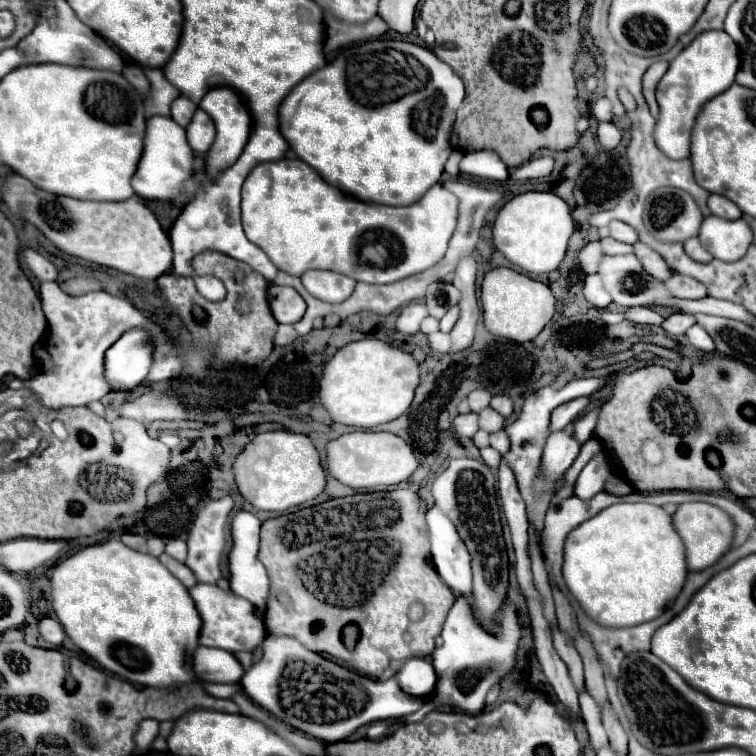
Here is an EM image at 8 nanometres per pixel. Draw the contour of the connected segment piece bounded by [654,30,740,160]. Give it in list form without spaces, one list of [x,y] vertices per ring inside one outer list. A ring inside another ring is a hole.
[[[706,30],[696,36],[672,62],[668,72],[656,86],[656,100],[660,114],[654,126],[656,146],[672,160],[690,156],[690,130],[702,104],[724,92],[738,72],[738,48],[734,40],[722,30]]]

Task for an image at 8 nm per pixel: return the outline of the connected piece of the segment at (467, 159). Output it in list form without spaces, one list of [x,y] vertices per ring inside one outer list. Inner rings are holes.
[[[494,150],[464,154],[460,162],[460,174],[484,178],[484,180],[496,180],[496,182],[508,180],[508,168]]]

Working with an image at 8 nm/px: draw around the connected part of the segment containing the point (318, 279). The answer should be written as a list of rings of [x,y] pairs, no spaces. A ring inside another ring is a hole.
[[[310,270],[302,274],[302,284],[314,298],[328,304],[338,304],[352,294],[356,280],[328,270]]]

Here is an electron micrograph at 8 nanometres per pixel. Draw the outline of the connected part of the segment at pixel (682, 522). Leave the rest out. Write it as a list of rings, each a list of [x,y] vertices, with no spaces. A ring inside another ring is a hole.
[[[686,502],[678,506],[672,518],[674,518],[672,526],[676,528],[678,536],[684,542],[686,566],[690,572],[712,566],[730,548],[730,536],[734,528],[730,524],[730,518],[720,508],[714,508],[712,504],[704,504],[704,502]]]

